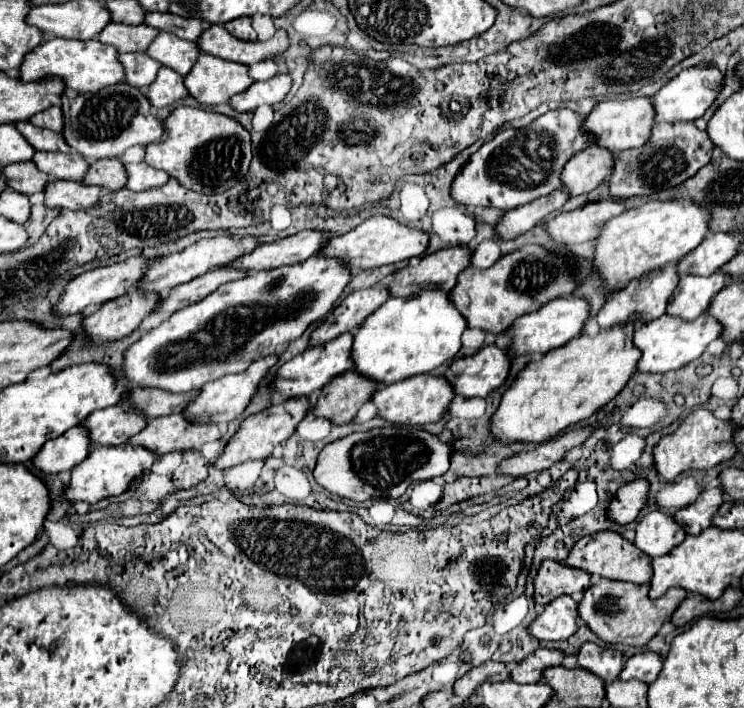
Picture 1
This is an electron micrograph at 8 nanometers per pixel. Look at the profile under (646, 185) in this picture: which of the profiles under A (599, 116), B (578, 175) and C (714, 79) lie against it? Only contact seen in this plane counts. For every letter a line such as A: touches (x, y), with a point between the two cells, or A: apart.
A: touches (640, 145)
B: touches (611, 168)
C: touches (674, 122)

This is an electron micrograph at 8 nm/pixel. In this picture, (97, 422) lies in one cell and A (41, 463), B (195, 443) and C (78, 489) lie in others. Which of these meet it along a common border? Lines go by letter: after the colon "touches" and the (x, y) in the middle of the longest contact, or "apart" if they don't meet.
A: touches (87, 434)
B: touches (138, 431)
C: touches (109, 445)

